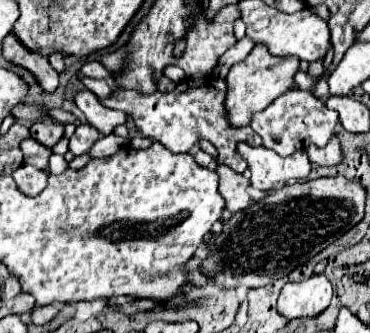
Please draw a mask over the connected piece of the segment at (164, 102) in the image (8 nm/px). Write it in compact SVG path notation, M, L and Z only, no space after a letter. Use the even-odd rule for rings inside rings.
M206 76L206 78L186 78L182 80L176 90L170 94L154 92L150 96L140 94L136 90L122 90L114 88L108 98L98 98L106 108L112 110L122 110L130 114L136 122L136 126L142 130L146 138L152 138L166 146L170 152L190 152L194 144L198 144L200 138L210 140L216 150L218 150L218 164L230 166L234 172L244 172L246 170L246 160L236 152L238 142L246 142L250 146L260 146L262 138L250 128L232 128L226 124L224 116L224 96L226 96L226 82L216 76Z

